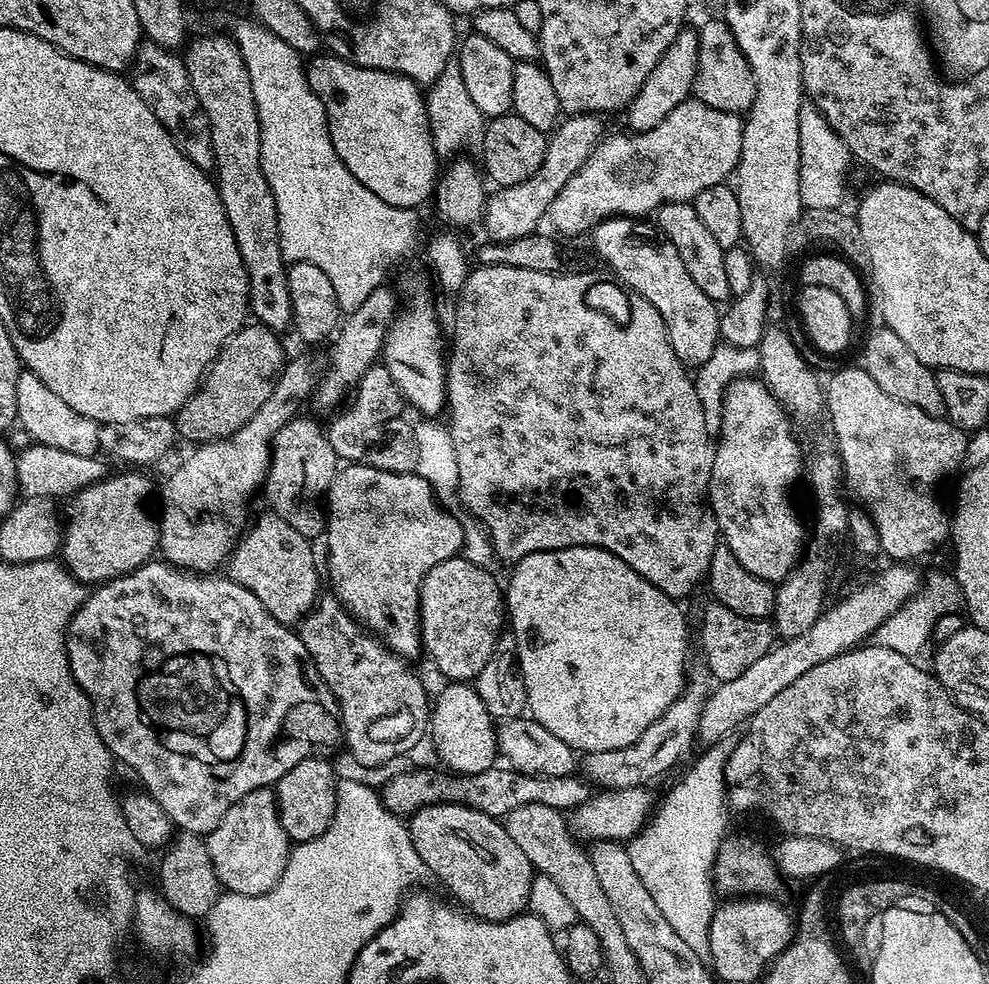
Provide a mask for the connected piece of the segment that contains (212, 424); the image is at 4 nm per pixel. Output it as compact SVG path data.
M259 322L245 323L222 346L216 361L209 364L203 380L200 381L196 393L175 413L176 430L181 437L192 442L223 440L225 436L234 434L254 414L258 414L258 406L270 398L270 390L284 369L286 355L284 344L279 335Z

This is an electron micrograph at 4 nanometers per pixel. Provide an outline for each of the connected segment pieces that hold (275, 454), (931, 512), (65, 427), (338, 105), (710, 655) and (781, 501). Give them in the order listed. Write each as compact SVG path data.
M300 419L289 420L272 439L272 461L262 488L272 495L271 511L275 515L290 522L290 526L294 526L298 534L316 538L316 535L319 532L321 535L326 528L326 512L322 501L337 474L338 461L334 446L330 446L322 428L312 420Z
M862 366L856 368L840 368L829 380L826 380L826 412L832 415L832 432L836 435L835 451L840 457L840 467L842 469L842 480L854 495L865 512L872 518L873 526L877 528L878 541L881 543L880 551L884 556L889 556L892 562L916 562L919 556L924 556L927 552L932 552L940 543L947 541L950 536L950 516L944 513L944 508L940 505L940 500L936 497L936 487L951 474L957 467L964 463L964 455L968 449L968 436L965 429L957 428L951 420L942 416L931 416L926 414L926 410L918 410L918 406L906 406L906 402L898 402L898 398L890 398L890 394L885 394L882 389L874 383L874 378L866 374Z
M24 370L18 378L17 397L15 399L17 421L20 426L32 436L35 443L50 445L55 443L58 448L69 450L70 453L82 454L83 456L93 456L99 451L100 427L95 420L88 419L76 410L66 405L66 402L59 398L40 378L33 372Z
M316 54L307 61L308 84L328 115L328 133L341 163L382 202L419 209L438 183L438 155L431 138L425 93L409 76L360 68L340 56Z
M708 602L700 616L700 648L704 651L703 663L717 681L738 678L747 668L754 666L762 654L774 647L774 629L771 619L751 620L726 610L726 606Z
M747 375L728 384L721 404L718 439L714 444L716 453L708 483L708 507L716 520L722 543L734 550L734 558L738 558L738 562L742 562L750 574L758 574L758 578L773 582L785 580L791 574L806 544L804 524L792 505L792 487L799 476L801 479L806 460L800 457L800 444L792 437L792 430L794 424L784 411L783 404L774 398L763 379Z

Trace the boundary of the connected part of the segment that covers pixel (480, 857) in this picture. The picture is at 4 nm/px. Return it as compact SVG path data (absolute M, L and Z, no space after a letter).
M441 802L421 808L408 816L406 823L410 842L414 844L414 850L418 850L418 856L425 862L431 877L436 878L454 896L453 901L469 915L486 921L506 921L527 909L530 886L536 872L499 819L463 804Z

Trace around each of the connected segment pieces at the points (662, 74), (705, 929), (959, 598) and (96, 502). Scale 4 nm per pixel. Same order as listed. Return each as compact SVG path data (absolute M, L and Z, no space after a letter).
M688 26L681 28L678 36L674 38L674 42L670 42L670 46L666 46L666 54L662 54L662 58L658 58L658 66L654 66L654 70L650 70L646 82L642 82L642 90L638 90L638 94L628 105L626 115L628 115L629 125L627 127L631 131L654 130L654 126L658 126L658 122L662 122L662 118L666 118L666 114L670 114L670 110L674 110L674 106L678 106L692 96L694 78L698 74L698 38L700 34L699 31L693 29L691 32L690 28Z
M725 738L703 749L704 754L669 792L668 801L661 808L659 805L648 826L650 836L641 835L634 847L638 876L657 902L658 910L662 910L666 922L674 926L678 938L682 938L682 942L686 942L686 946L705 962L712 958L710 922L718 907L712 866L725 835L728 783L724 781L724 771L733 747L733 741Z
M932 572L927 576L926 582L919 585L918 590L875 631L873 643L886 646L909 658L917 657L917 653L933 637L938 620L946 614L960 614L965 609L964 594L953 573Z
M122 470L118 476L116 474L110 474L102 482L98 482L94 486L86 486L81 492L76 493L75 496L71 497L67 501L68 504L68 520L66 516L66 523L62 528L62 543L60 546L59 555L64 556L62 559L63 567L67 568L68 573L75 579L79 580L81 584L85 586L99 586L109 580L114 579L115 576L125 576L127 572L133 572L138 566L148 563L149 560L153 559L157 555L158 545L160 543L160 530L157 521L152 520L152 516L148 513L148 495L152 492L152 484L143 476L143 471L140 470Z

